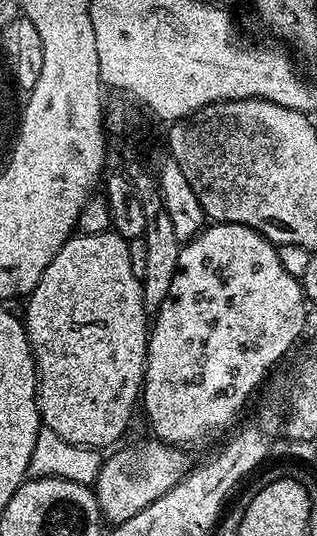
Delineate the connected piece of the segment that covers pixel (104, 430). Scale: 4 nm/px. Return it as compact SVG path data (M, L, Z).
M113 230L85 235L81 233L73 234L58 249L54 261L46 265L46 273L38 281L38 285L33 289L31 295L27 296L28 308L22 314L22 322L25 331L28 332L30 349L36 362L36 403L40 407L40 421L45 427L49 427L62 441L70 441L70 445L82 445L83 447L94 447L97 449L111 448L119 444L120 438L124 435L124 430L128 427L128 422L132 419L132 410L137 410L142 399L142 388L144 386L144 366L148 360L148 336L150 334L150 313L144 307L142 301L142 289L144 284L141 276L134 273L130 265L129 240L123 239L121 235Z

